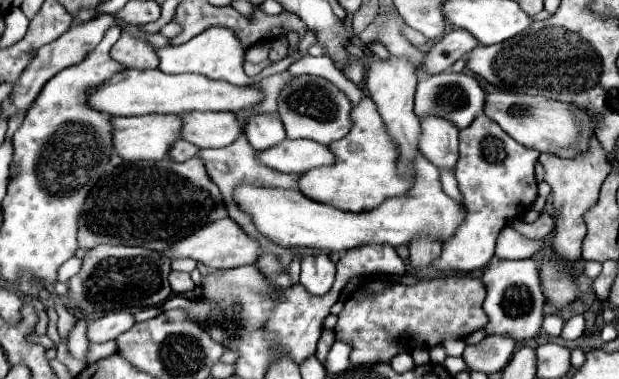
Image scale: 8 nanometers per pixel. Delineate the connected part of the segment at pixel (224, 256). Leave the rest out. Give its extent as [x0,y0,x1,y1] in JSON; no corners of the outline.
[165,219,261,269]

